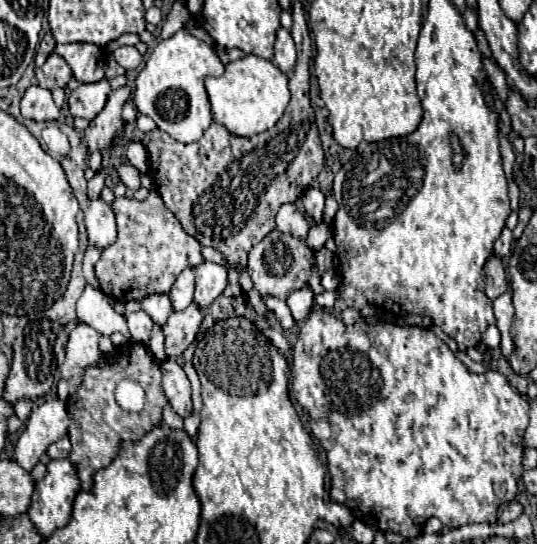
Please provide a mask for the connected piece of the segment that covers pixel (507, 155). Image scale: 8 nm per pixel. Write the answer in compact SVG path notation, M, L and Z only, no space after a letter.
M501 134L501 156L503 156L505 176L507 176L507 180L511 180L511 168L513 168L513 162L515 162L515 154L513 154L511 142L503 134Z

